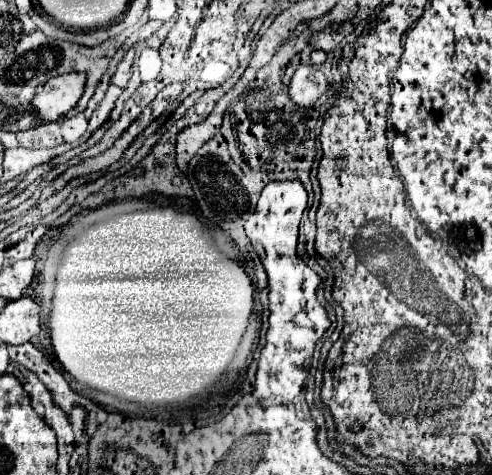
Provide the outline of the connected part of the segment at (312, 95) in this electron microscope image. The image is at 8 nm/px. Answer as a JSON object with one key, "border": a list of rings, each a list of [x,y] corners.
{"border":[[[299,66],[291,78],[291,100],[297,106],[313,106],[315,100],[327,90],[327,80],[323,72],[311,66]]]}

